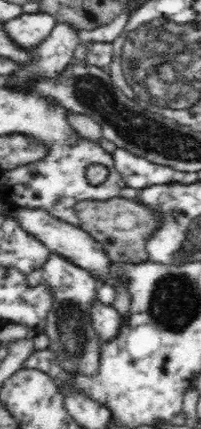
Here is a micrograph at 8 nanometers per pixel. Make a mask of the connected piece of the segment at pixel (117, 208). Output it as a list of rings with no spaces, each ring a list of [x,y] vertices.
[[[118,196],[104,201],[79,201],[74,205],[74,210],[80,218],[79,227],[102,244],[104,253],[108,254],[113,262],[138,264],[148,259],[146,241],[160,227],[161,221],[159,213],[154,212],[148,204]]]

